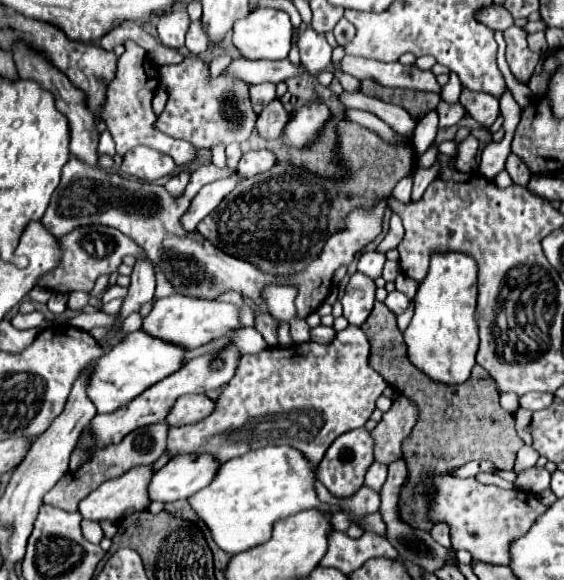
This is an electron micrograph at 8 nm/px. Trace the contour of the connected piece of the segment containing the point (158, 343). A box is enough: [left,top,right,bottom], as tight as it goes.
[87,331,183,413]

